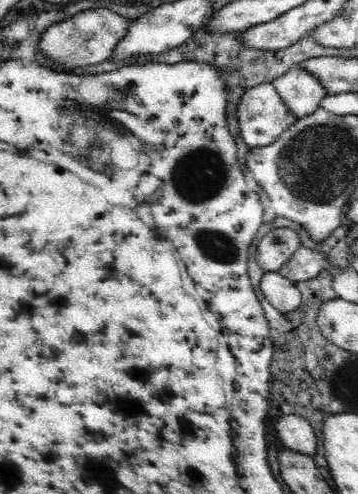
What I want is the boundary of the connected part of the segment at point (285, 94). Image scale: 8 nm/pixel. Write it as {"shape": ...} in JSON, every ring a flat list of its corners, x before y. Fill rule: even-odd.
{"shape":[[297,66,273,79,271,85,277,90,279,99,283,100,285,109,297,120,313,113,327,94,315,76]]}

